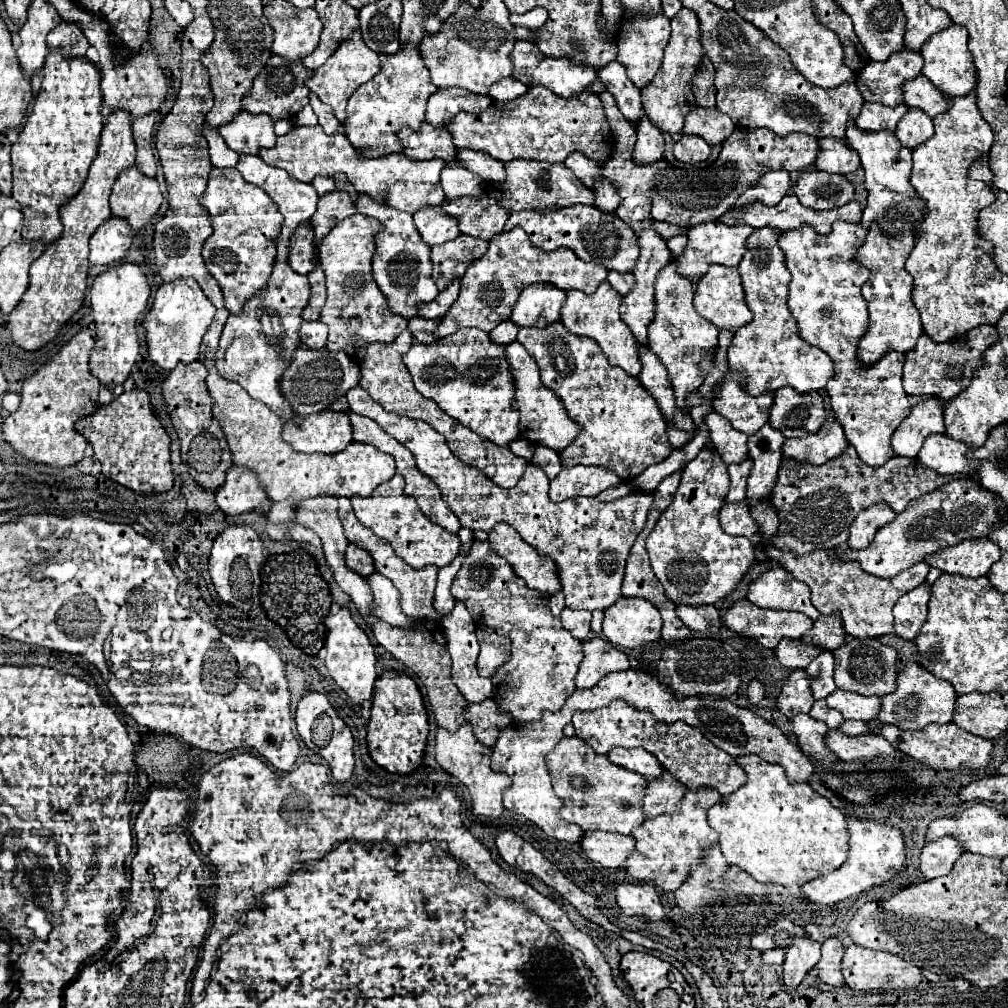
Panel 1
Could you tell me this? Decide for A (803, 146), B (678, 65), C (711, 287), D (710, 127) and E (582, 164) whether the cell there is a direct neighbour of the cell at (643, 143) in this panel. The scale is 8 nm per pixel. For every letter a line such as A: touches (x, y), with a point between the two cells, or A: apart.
A: touches (634, 148)
B: touches (652, 124)
C: apart
D: apart
E: apart

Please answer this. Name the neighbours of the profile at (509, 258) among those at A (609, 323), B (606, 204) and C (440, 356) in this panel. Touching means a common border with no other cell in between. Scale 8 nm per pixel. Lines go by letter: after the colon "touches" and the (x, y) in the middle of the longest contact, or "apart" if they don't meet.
A: touches (586, 292)
B: apart
C: touches (466, 326)

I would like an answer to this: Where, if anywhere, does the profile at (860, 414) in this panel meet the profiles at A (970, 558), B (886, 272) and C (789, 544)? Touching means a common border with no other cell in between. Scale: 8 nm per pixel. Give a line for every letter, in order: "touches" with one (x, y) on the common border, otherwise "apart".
A: apart
B: touches (867, 310)
C: touches (865, 462)

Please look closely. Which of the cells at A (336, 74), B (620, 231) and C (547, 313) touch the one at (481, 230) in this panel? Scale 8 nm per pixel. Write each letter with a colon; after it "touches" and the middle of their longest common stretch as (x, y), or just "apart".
A: apart
B: touches (505, 221)
C: apart

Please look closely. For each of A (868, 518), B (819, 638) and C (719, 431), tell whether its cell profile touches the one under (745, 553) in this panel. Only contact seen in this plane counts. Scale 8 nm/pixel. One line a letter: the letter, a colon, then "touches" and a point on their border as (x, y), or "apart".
A: apart
B: apart
C: touches (720, 456)

